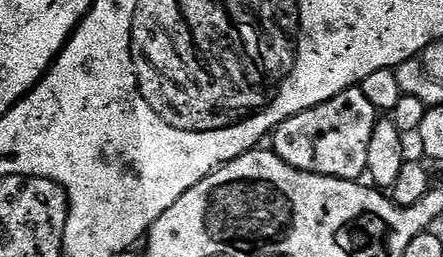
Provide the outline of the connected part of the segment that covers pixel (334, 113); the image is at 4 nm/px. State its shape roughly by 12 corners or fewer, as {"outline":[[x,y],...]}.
{"outline":[[355,86],[279,124],[296,170],[361,181],[380,113]]}

